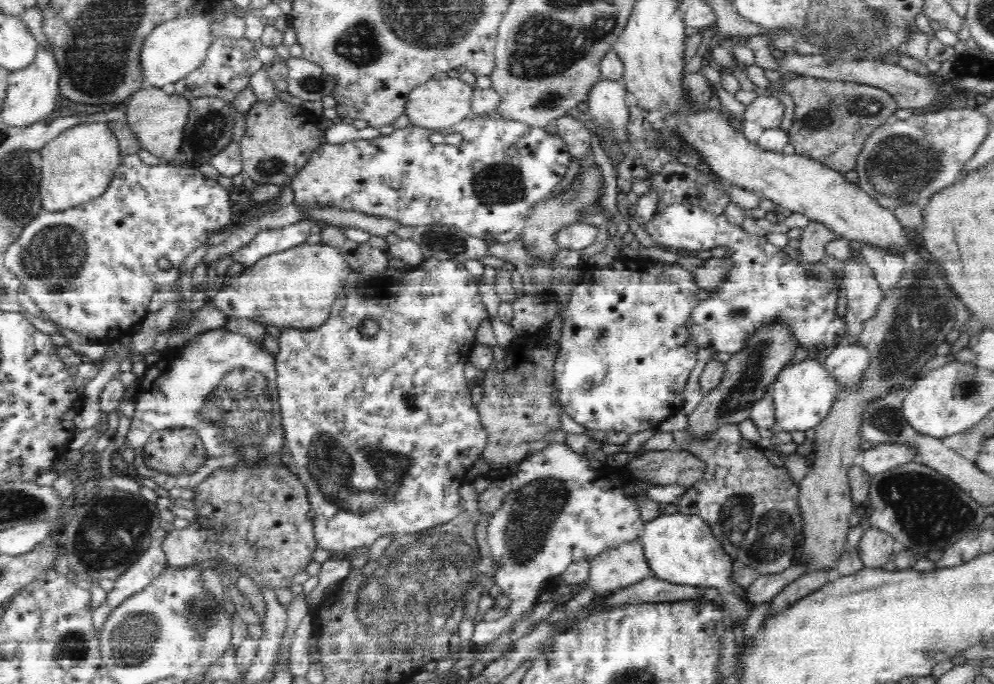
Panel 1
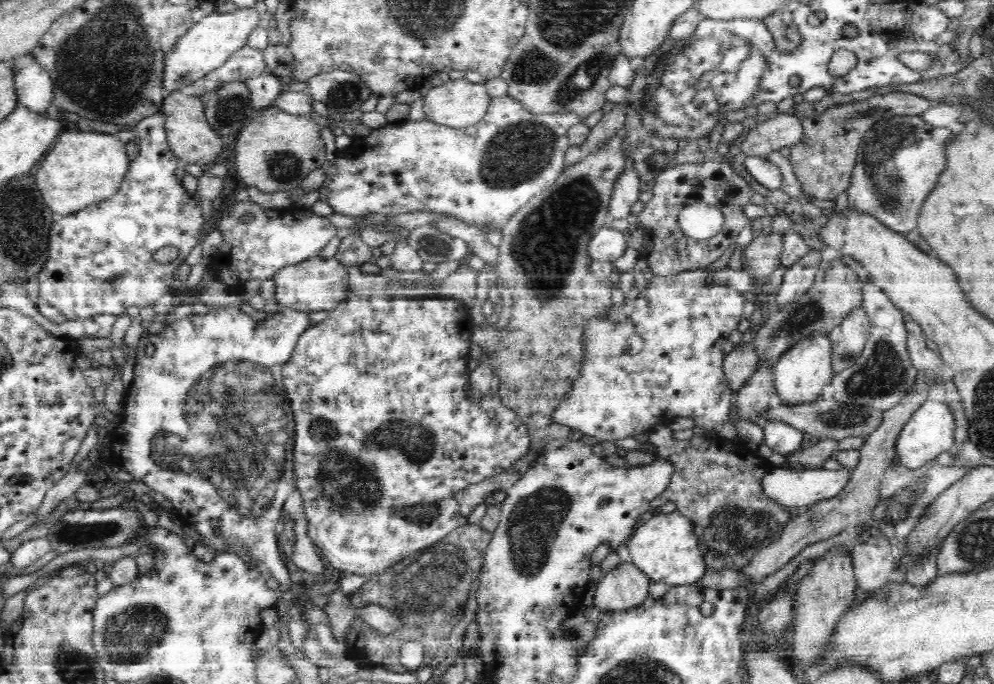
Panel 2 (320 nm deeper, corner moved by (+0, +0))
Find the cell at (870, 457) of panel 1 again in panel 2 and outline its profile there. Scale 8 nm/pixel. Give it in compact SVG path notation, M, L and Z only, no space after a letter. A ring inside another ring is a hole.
M778 463L774 464L774 468L764 476L763 490L764 495L772 498L772 501L786 506L796 507L798 509L802 506L812 506L819 501L830 499L840 495L842 490L846 488L846 484L852 478L852 471L844 468L843 470L826 470L820 469L806 469L803 471L786 470Z

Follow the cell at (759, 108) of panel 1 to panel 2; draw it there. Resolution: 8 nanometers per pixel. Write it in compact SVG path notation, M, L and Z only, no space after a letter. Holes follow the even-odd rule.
M777 114L770 119L761 118L757 126L744 138L740 148L744 156L765 158L770 152L799 144L802 138L803 127L796 115Z

